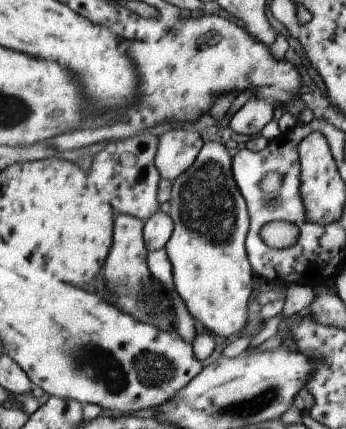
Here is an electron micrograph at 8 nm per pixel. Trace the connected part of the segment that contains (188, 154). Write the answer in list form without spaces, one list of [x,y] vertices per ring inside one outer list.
[[[196,127],[169,130],[157,138],[154,165],[161,179],[172,181],[197,156],[203,144]]]

